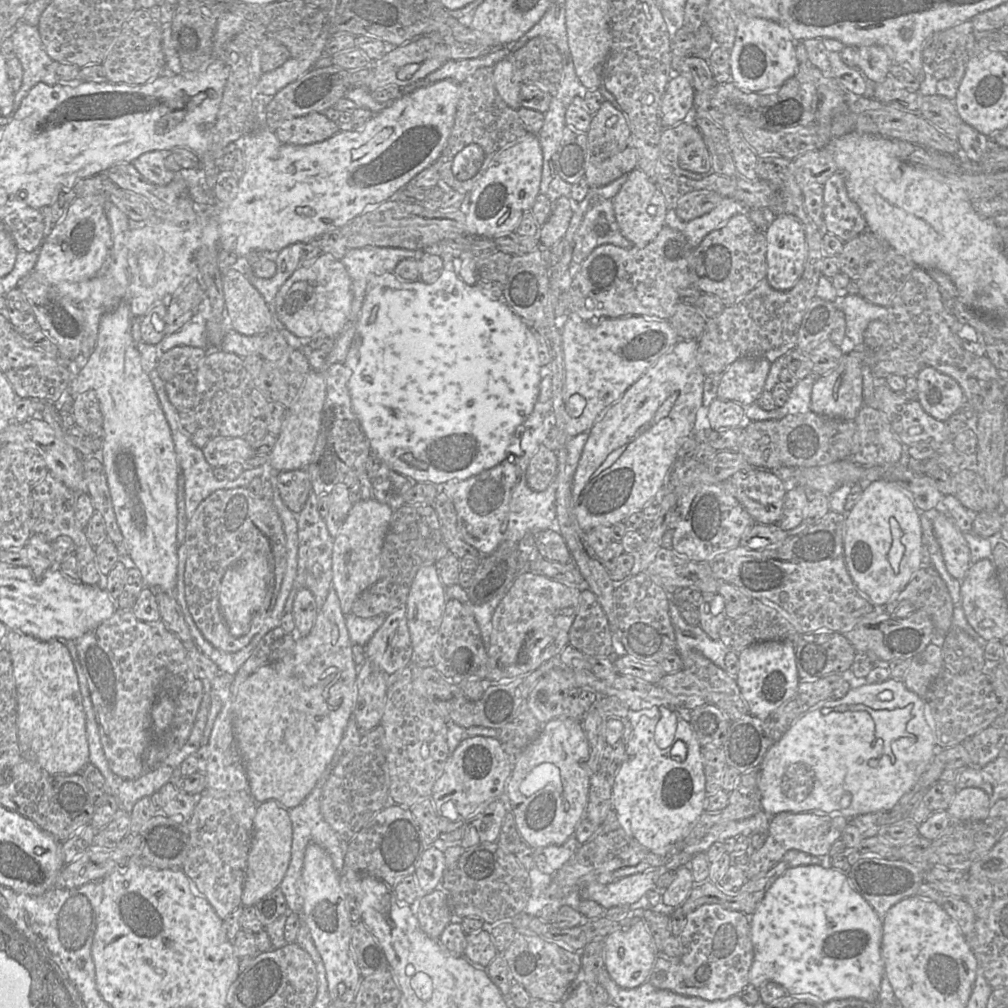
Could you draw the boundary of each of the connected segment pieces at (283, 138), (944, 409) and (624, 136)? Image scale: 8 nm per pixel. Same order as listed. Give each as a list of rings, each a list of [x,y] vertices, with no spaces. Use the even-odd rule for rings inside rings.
[[[313,112],[282,122],[274,133],[282,143],[309,145],[327,140],[338,131],[335,122],[323,113]]]
[[[926,366],[916,376],[918,401],[927,414],[940,421],[947,421],[956,413],[964,393],[952,377]]]
[[[605,100],[592,117],[587,132],[587,168],[584,179],[590,188],[609,184],[637,168],[637,151],[626,117],[622,111]]]

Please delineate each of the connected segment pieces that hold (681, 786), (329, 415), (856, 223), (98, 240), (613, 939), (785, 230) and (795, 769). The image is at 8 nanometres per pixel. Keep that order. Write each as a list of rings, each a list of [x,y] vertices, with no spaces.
[[[662,706],[641,710],[641,717],[626,745],[624,760],[611,785],[612,809],[620,824],[640,844],[658,855],[668,855],[669,849],[680,844],[705,811],[707,792],[702,746],[689,722],[689,712],[683,707],[670,710]]]
[[[333,363],[324,371],[326,398],[322,411],[320,430],[314,447],[313,457],[307,469],[275,472],[277,487],[285,505],[296,515],[303,509],[310,492],[316,495],[327,495],[337,484],[347,487],[359,483],[359,477],[366,472],[366,464],[371,455],[371,449],[358,418],[353,410],[348,387],[348,370],[344,363]]]
[[[832,174],[823,184],[823,220],[828,233],[846,242],[867,227],[866,219],[848,195],[844,174]]]
[[[104,195],[76,196],[65,216],[41,243],[41,251],[31,276],[47,281],[74,303],[88,297],[91,279],[103,268],[112,246],[111,228],[105,212]]]
[[[639,920],[626,931],[617,931],[604,938],[604,968],[611,978],[624,989],[636,988],[648,981],[658,957],[655,941],[644,920]]]
[[[778,215],[768,224],[764,233],[766,238],[766,280],[779,291],[786,291],[795,286],[803,273],[807,259],[807,243],[801,222],[791,215]]]
[[[891,677],[882,683],[864,684],[858,688],[850,689],[843,698],[820,701],[800,715],[781,739],[772,744],[765,754],[759,767],[762,810],[769,815],[776,815],[781,812],[810,811],[821,816],[844,816],[848,819],[861,814],[882,813],[891,810],[900,798],[917,783],[938,751],[933,732],[925,720],[925,704],[925,699],[909,690],[901,679]]]

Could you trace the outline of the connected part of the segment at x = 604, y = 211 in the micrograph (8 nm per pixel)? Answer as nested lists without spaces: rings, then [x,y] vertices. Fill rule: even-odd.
[[[599,198],[590,204],[575,233],[569,275],[574,277],[583,261],[596,247],[603,244],[612,244],[624,249],[634,247],[620,232],[612,200]]]

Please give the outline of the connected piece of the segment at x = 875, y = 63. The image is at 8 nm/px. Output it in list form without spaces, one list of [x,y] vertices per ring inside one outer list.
[[[878,45],[856,48],[857,68],[866,80],[878,83],[888,76],[891,60],[887,52]]]

